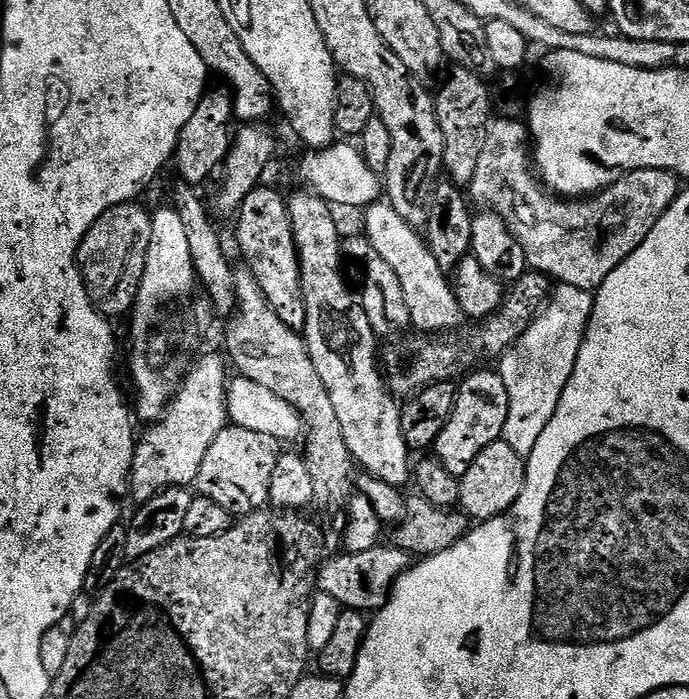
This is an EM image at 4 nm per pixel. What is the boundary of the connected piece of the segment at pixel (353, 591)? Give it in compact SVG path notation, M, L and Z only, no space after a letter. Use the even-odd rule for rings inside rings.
M381 544L368 551L342 552L336 558L327 557L317 569L317 589L330 594L344 608L356 609L365 614L383 608L399 576L412 564L411 553L402 551L394 544Z

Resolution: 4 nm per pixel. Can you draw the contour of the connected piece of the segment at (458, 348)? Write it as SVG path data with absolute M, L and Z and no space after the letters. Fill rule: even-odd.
M531 270L525 272L522 279L511 285L498 311L471 325L472 329L468 332L468 341L465 344L455 344L448 340L452 338L445 338L440 334L412 334L416 336L392 340L385 348L383 345L382 372L390 381L392 395L397 398L411 398L432 384L442 384L453 378L463 377L479 365L476 364L479 360L499 361L500 357L518 342L518 338L526 334L528 327L536 319L536 313L548 303L553 287L551 276Z

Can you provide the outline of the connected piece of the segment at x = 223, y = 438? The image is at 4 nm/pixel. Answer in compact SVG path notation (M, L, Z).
M235 426L226 427L222 434L218 434L218 438L214 438L210 450L206 452L202 470L198 470L195 491L218 502L218 506L226 506L226 510L237 517L261 511L269 503L271 479L281 453L281 441L270 438L270 434L258 434L258 430Z

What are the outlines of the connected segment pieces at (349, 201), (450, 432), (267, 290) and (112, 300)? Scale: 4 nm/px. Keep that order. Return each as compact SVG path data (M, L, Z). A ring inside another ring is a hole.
M334 142L325 148L305 151L298 172L303 184L309 191L322 197L335 207L365 209L377 203L384 194L384 184L372 167L366 162L363 151L350 142Z
M473 371L459 381L454 410L434 445L434 454L450 474L462 477L466 470L495 440L501 439L506 426L506 414L510 414L510 394L506 394L506 382L502 382L499 371Z
M261 186L244 199L238 213L240 225L236 228L236 240L244 251L247 267L258 278L268 301L286 326L303 330L306 326L306 302L300 273L300 259L292 218L288 213L287 199L272 188Z
M129 202L106 210L106 214L102 214L102 218L90 226L86 238L81 242L78 257L80 273L84 276L84 285L88 288L92 305L103 316L127 317L135 309L142 274L146 274L151 229L152 212L144 209L140 202Z

